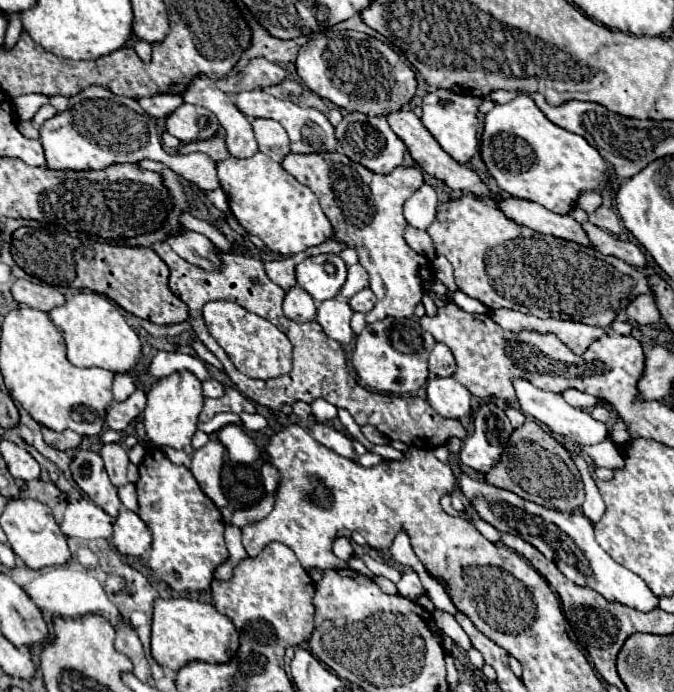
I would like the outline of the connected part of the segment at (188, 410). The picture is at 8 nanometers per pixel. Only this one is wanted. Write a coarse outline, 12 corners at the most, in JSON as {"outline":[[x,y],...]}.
{"outline":[[191,372],[155,382],[143,410],[157,446],[189,450],[203,406]]}

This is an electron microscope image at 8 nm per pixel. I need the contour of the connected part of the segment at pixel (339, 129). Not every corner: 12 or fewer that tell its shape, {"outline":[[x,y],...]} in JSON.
{"outline":[[347,112],[335,126],[343,154],[389,174],[405,142],[385,116]]}

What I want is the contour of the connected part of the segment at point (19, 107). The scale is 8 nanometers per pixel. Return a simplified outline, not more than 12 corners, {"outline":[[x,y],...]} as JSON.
{"outline":[[25,94],[11,100],[21,120],[31,120],[49,102],[43,94]]}

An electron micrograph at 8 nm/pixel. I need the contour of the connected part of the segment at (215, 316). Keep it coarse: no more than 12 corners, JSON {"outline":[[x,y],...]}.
{"outline":[[227,300],[203,318],[251,378],[291,370],[291,342],[269,320]]}

